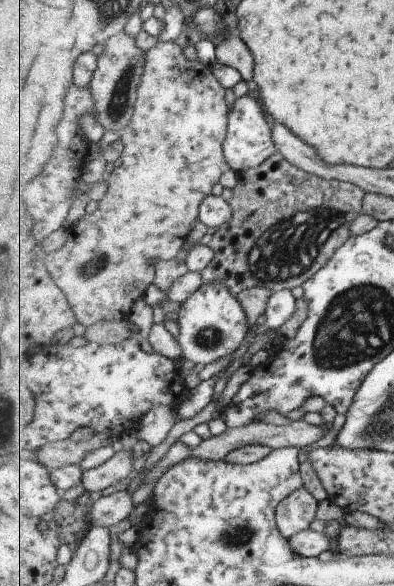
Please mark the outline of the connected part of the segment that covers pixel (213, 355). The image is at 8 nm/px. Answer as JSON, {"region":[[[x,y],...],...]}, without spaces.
{"region":[[[204,282],[203,286],[185,303],[181,303],[178,313],[178,344],[183,360],[193,362],[203,368],[219,358],[227,358],[239,350],[245,342],[250,323],[240,300],[229,292],[225,282]]]}

